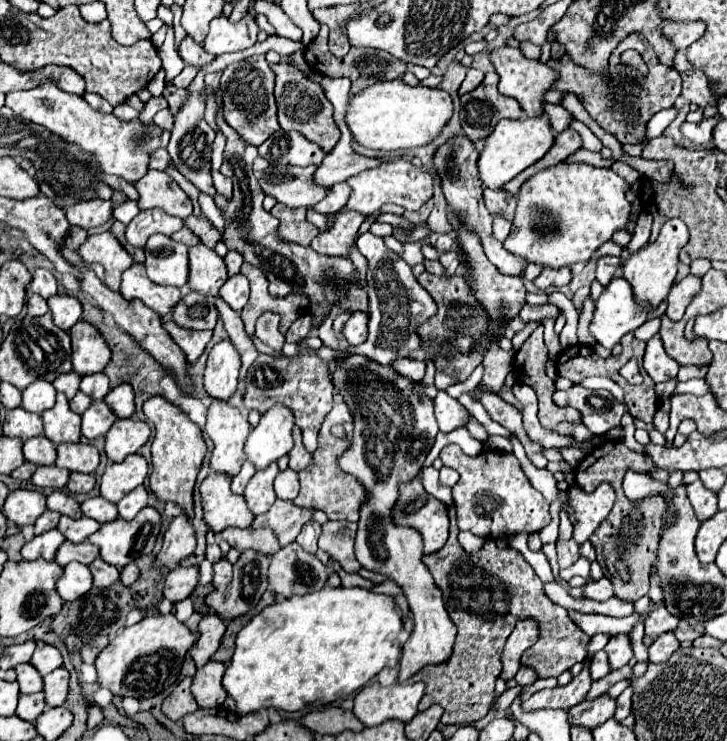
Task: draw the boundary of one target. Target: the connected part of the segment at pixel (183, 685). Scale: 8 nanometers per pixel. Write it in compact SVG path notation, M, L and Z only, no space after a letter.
M184 678L172 694L168 694L162 702L162 712L164 716L168 716L170 720L178 722L182 720L186 714L194 712L198 706L196 706L196 700L194 696L190 694L190 684L192 684L192 678Z

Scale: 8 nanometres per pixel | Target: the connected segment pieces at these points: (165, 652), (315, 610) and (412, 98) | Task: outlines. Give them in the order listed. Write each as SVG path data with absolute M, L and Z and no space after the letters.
M174 614L146 616L138 624L124 628L116 638L98 654L96 672L98 684L106 686L114 696L152 698L178 680L184 654L192 648L194 634L176 620Z
M322 588L306 596L292 596L264 608L236 636L236 650L224 672L222 686L236 702L236 714L246 716L260 708L298 712L326 706L364 688L382 668L392 668L400 660L398 632L402 614L390 596L364 588Z
M390 80L372 84L364 92L350 96L344 120L352 132L352 138L360 146L374 150L400 150L432 142L432 138L442 132L450 116L452 98L448 92L440 88L408 86L402 80Z

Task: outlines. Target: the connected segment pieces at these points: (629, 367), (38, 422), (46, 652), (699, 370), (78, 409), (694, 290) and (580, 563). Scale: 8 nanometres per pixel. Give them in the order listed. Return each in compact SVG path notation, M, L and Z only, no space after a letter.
M636 358L628 360L628 364L620 370L620 374L622 374L630 384L640 384L640 382L642 382L642 374L640 374L640 370L638 370Z
M14 408L6 412L4 434L20 440L28 440L42 434L42 418L38 414L26 412L24 408Z
M36 642L36 650L34 650L34 654L32 654L30 664L32 664L42 676L46 676L48 672L52 672L52 670L56 670L56 668L62 666L62 654L60 654L54 646L50 646L50 644L46 644L46 642Z
M682 366L678 372L678 380L690 380L690 378L704 378L706 376L706 368L704 366Z
M78 392L78 394L70 400L70 410L76 412L76 414L82 414L90 404L92 404L92 398L90 398L90 396L84 396L84 392Z
M686 276L682 282L674 284L666 296L666 316L672 320L672 322L678 322L682 320L684 316L684 310L686 306L692 302L692 298L700 292L702 288L702 280L696 278L696 276Z
M580 557L575 565L572 565L567 570L561 569L559 573L561 578L566 581L570 580L573 576L582 576L588 583L594 582L590 578L590 562L584 557Z

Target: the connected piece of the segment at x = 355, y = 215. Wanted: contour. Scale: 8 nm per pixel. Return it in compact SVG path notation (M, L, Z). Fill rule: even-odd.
M340 210L334 218L334 226L332 230L318 234L316 240L312 240L312 248L318 254L326 254L326 256L346 256L354 234L358 232L360 224L364 222L364 216L360 212L352 212L352 210Z

